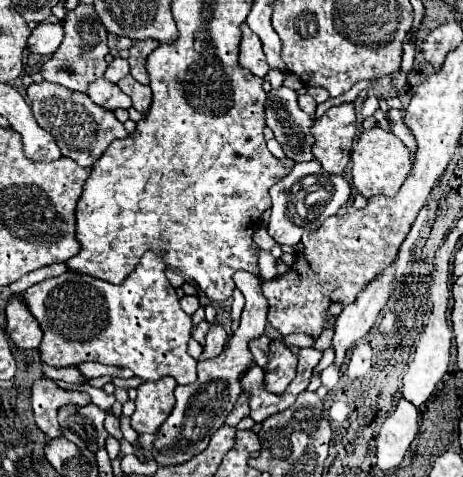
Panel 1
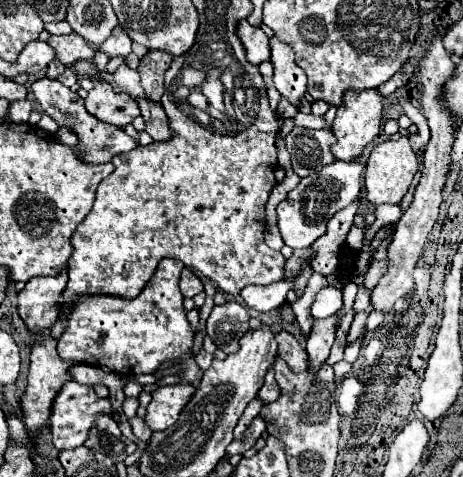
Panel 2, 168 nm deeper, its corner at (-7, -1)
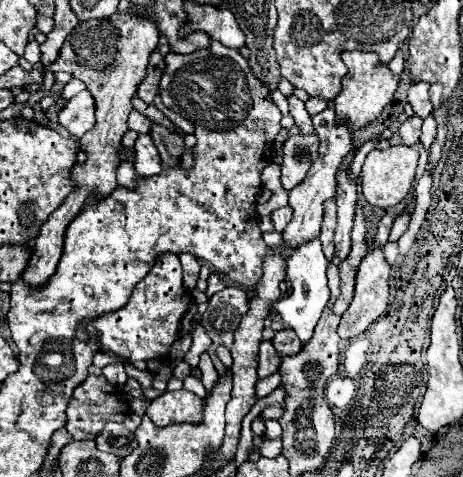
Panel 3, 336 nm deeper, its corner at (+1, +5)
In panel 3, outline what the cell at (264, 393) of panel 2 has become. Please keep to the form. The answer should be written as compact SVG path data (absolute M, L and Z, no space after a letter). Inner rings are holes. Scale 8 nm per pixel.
M270 341L260 343L260 353L258 353L258 373L260 379L270 377L270 373L276 373L280 365L280 357L276 357L276 349L272 347Z

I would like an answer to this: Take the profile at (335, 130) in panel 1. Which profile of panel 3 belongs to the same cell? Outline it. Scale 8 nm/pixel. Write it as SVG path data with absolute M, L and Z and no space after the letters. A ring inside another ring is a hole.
M344 51L342 61L348 67L346 77L342 79L342 89L338 97L334 99L334 111L336 111L336 121L346 123L350 131L358 131L372 123L382 109L392 101L392 95L398 85L398 77L390 73L386 65L378 63L376 53L360 53L360 51Z

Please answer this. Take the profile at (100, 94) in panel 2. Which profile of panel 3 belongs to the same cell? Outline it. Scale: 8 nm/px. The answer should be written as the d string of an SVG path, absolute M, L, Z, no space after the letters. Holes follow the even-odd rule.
M88 89L80 91L76 97L66 101L58 117L60 125L64 125L74 137L80 139L96 123L96 105L92 101L92 93L88 93Z

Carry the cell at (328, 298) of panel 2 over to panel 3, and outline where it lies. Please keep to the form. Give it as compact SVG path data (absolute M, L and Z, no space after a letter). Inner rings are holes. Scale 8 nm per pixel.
M316 237L316 241L308 241L308 245L298 245L296 249L292 249L292 247L284 249L284 263L286 263L286 277L284 279L292 283L292 293L288 297L272 303L272 307L276 307L274 311L282 317L282 321L292 331L296 331L298 339L302 343L306 343L312 337L312 331L314 331L314 327L322 315L322 309L330 301L328 279L326 279L328 261L322 253L320 239Z

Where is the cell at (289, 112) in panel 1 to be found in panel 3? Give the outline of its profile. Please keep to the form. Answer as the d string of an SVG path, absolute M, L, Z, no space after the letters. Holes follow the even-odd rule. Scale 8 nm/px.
M292 135L284 143L284 163L282 163L282 187L290 191L308 175L312 161L318 157L320 139L312 135Z

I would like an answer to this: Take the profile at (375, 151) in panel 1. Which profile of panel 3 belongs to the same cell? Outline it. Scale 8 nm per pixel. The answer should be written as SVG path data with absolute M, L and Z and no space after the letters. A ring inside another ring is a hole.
M392 145L388 149L372 149L364 161L362 175L360 175L360 187L362 187L364 199L370 205L376 205L382 209L398 205L408 195L416 165L418 165L418 151L414 147Z

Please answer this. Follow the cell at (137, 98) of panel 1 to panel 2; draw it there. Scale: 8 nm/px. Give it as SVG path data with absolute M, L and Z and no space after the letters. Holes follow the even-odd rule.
M138 99L138 107L146 121L146 133L156 141L170 141L172 131L168 127L168 117L160 103L152 103L148 99Z

